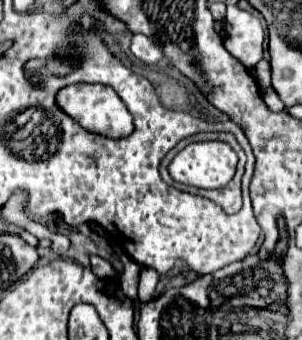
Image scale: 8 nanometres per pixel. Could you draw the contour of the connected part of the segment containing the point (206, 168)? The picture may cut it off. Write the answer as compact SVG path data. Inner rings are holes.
M223 141L194 142L181 150L170 163L172 178L199 189L219 189L235 175L237 155Z

